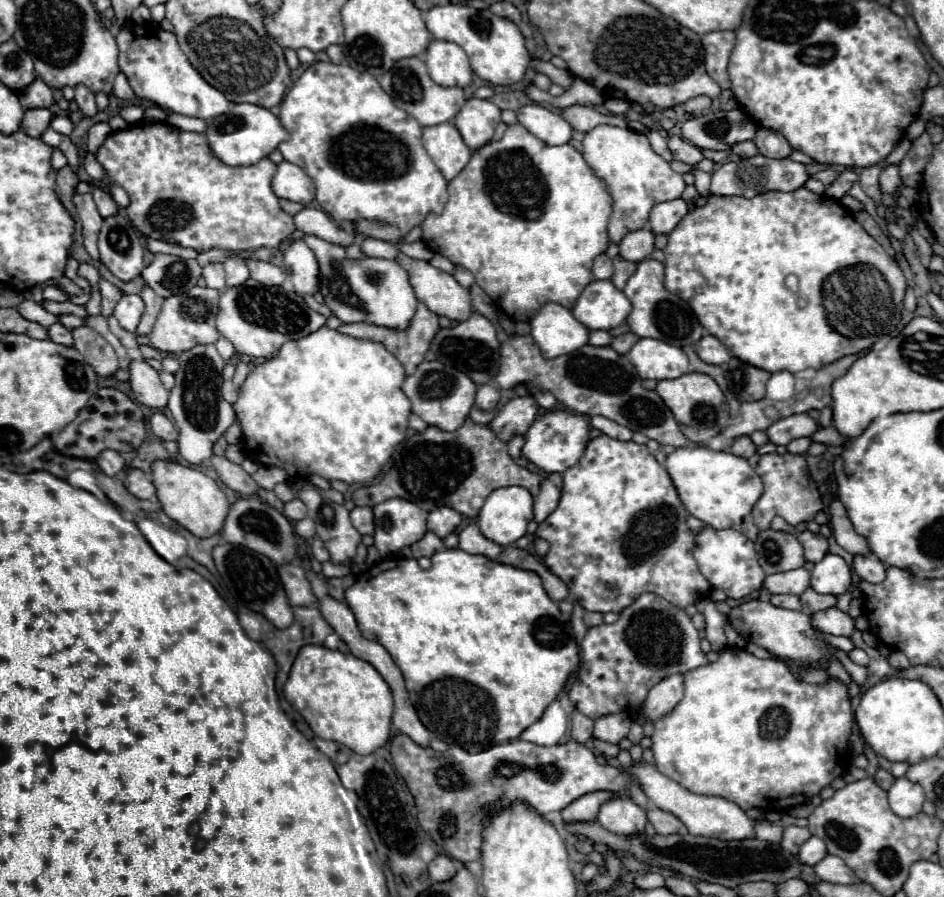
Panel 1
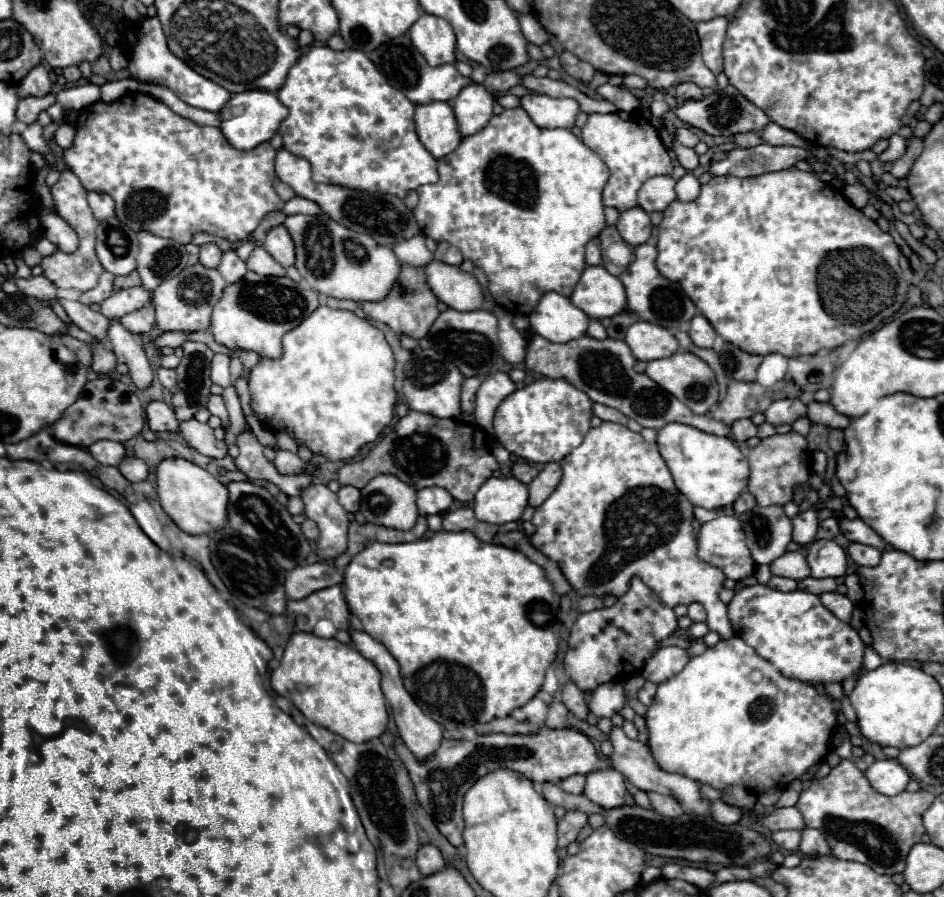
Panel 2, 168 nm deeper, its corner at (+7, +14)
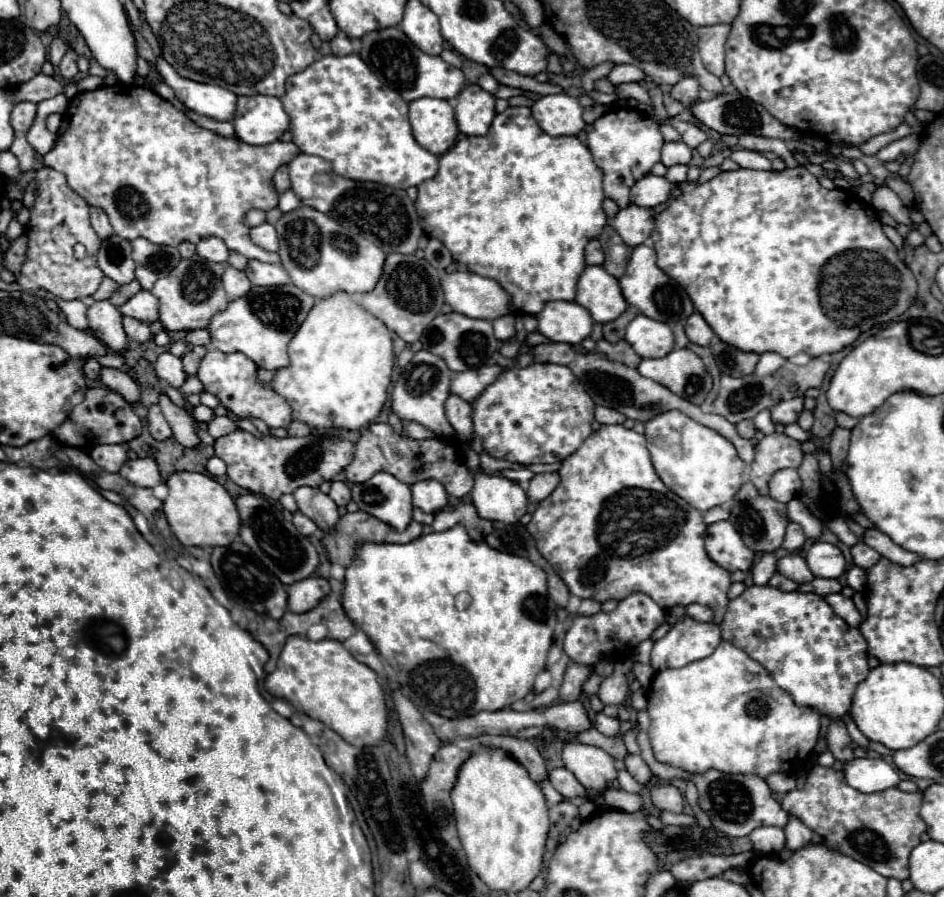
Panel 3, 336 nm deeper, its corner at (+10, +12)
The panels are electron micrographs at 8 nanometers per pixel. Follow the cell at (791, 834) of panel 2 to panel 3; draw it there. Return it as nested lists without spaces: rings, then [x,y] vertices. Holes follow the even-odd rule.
[[[762,826],[758,830],[752,830],[750,836],[754,852],[758,854],[778,854],[784,848],[784,830],[778,826]]]

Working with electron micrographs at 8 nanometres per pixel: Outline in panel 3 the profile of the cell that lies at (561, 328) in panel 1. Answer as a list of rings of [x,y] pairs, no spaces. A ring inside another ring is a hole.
[[[548,302],[544,310],[536,316],[538,332],[544,334],[552,342],[580,344],[584,338],[592,334],[594,320],[590,312],[576,302]]]

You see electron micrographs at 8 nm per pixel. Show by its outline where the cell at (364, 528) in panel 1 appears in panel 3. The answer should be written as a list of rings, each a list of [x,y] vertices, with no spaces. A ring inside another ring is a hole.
[[[330,482],[330,492],[328,496],[338,504],[338,506],[346,506],[346,502],[352,498],[350,494],[350,486],[346,482]]]

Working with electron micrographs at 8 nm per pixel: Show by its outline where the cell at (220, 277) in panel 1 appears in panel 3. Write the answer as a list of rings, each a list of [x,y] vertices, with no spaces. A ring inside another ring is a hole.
[[[208,236],[208,238],[202,238],[198,244],[196,244],[196,252],[210,260],[210,262],[226,262],[228,260],[228,248],[226,244],[216,238],[216,236]]]

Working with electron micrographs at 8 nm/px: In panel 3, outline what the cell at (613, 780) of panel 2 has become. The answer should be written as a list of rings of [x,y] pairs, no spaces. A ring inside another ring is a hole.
[[[568,742],[562,748],[562,762],[584,788],[608,788],[618,776],[614,758],[596,746]]]

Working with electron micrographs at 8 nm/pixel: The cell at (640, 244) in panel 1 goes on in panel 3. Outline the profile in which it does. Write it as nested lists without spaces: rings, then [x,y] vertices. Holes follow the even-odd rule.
[[[630,204],[610,220],[610,226],[620,234],[626,246],[634,248],[650,236],[650,232],[654,230],[654,218],[648,208]]]

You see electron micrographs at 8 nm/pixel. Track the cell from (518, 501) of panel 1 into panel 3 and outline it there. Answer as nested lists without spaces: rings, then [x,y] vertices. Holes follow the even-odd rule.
[[[474,450],[466,451],[465,463],[474,477],[474,490],[470,492],[470,496],[472,504],[478,510],[478,516],[504,524],[518,522],[526,514],[526,492],[504,476],[483,473],[479,459],[480,456]]]

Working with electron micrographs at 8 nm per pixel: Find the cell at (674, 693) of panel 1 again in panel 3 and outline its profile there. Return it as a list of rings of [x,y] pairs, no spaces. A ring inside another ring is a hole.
[[[688,614],[680,618],[664,638],[654,642],[650,664],[656,672],[682,668],[694,660],[710,656],[722,642],[716,622],[694,622]]]

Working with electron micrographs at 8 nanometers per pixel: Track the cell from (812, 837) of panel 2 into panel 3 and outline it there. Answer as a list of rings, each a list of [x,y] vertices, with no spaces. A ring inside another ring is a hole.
[[[788,814],[788,822],[784,826],[786,832],[786,850],[798,850],[812,842],[812,830],[802,824],[800,818],[794,818],[794,814]]]

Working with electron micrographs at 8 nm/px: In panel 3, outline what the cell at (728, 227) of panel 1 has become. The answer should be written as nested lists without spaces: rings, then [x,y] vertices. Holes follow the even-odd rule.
[[[804,166],[786,168],[782,172],[764,172],[764,170],[734,170],[734,172],[720,172],[716,178],[694,184],[676,196],[670,206],[656,216],[656,228],[652,232],[654,250],[658,254],[658,268],[664,270],[670,278],[674,278],[690,296],[694,302],[694,308],[706,318],[710,328],[718,334],[718,338],[730,346],[736,346],[738,350],[746,352],[776,352],[784,358],[792,358],[800,352],[808,356],[822,356],[840,352],[842,348],[850,346],[862,332],[868,332],[874,326],[888,324],[896,320],[900,314],[904,314],[910,304],[916,298],[916,278],[910,272],[910,268],[898,258],[896,246],[888,240],[888,236],[882,232],[882,224],[878,220],[878,214],[872,206],[860,202],[854,194],[844,192],[840,188],[826,190],[820,186],[818,178],[810,174]]]

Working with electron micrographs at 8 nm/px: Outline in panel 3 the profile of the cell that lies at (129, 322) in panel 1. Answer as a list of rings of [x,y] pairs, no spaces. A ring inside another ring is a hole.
[[[140,290],[124,306],[120,306],[120,312],[140,322],[152,324],[158,320],[158,298],[154,298],[148,290]]]

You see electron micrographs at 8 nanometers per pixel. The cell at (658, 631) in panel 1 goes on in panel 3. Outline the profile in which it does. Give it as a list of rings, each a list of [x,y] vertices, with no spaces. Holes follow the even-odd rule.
[[[634,592],[628,598],[618,602],[618,608],[612,612],[598,612],[592,616],[576,616],[566,638],[564,638],[564,652],[570,660],[578,664],[594,664],[600,660],[602,654],[614,652],[614,658],[622,658],[632,652],[632,648],[648,640],[650,634],[664,622],[664,610],[646,594]]]

